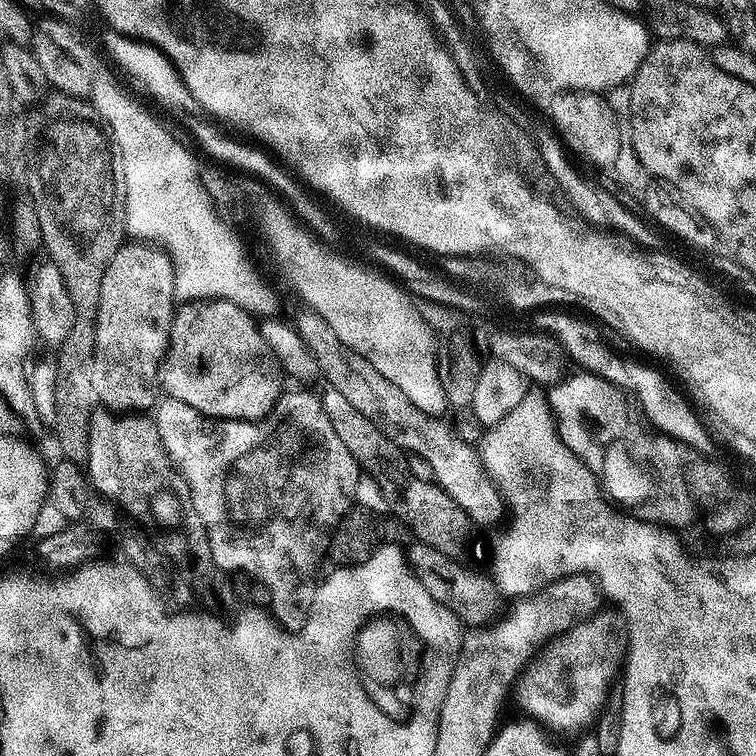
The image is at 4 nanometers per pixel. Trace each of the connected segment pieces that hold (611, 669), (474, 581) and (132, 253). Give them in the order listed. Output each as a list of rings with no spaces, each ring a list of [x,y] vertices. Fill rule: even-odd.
[[[604,610],[581,619],[570,631],[555,637],[549,648],[548,654],[541,653],[529,663],[518,681],[524,686],[525,713],[547,729],[575,733],[591,725],[604,708],[611,680],[626,656],[622,628]]]
[[[419,542],[413,545],[412,550],[410,548],[406,554],[409,561],[418,569],[420,579],[424,581],[433,598],[449,608],[460,619],[461,625],[475,630],[491,625],[497,619],[496,611],[500,608],[502,593],[491,575],[483,576],[482,573],[467,568],[459,559],[439,553],[432,546]]]
[[[152,242],[120,245],[118,254],[106,266],[102,291],[98,293],[92,377],[101,405],[126,414],[155,409],[160,360],[168,349],[177,300],[172,258],[163,248]]]

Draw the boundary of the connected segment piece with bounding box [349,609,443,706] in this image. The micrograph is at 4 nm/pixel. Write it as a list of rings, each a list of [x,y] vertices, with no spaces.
[[[381,609],[378,614],[365,617],[365,621],[359,626],[359,632],[352,643],[352,648],[349,649],[350,658],[355,660],[362,660],[364,662],[364,670],[366,670],[366,678],[368,678],[368,686],[370,692],[378,698],[378,702],[382,706],[388,706],[388,702],[392,700],[392,704],[396,702],[392,694],[382,694],[384,686],[390,686],[392,682],[396,682],[400,678],[400,698],[410,698],[412,702],[412,694],[414,690],[418,692],[424,672],[426,672],[426,662],[430,660],[440,660],[442,655],[438,653],[436,647],[430,644],[430,640],[420,633],[420,629],[415,627],[415,624],[410,623],[410,616],[407,609],[402,612],[396,612],[391,609]]]

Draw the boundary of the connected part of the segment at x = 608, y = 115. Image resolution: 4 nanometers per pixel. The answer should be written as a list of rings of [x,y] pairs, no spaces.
[[[559,92],[551,97],[550,104],[551,125],[559,133],[567,149],[574,154],[577,152],[581,161],[591,156],[589,165],[611,169],[620,153],[622,124],[607,99],[594,92]]]

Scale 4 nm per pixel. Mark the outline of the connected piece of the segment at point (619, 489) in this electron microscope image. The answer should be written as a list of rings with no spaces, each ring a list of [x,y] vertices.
[[[583,370],[574,372],[573,376],[565,375],[557,380],[546,392],[546,401],[552,411],[552,419],[556,422],[556,433],[562,443],[596,473],[609,501],[623,506],[631,515],[647,520],[650,524],[667,526],[673,530],[686,527],[692,520],[694,501],[684,485],[678,460],[676,464],[677,442],[649,427],[627,391],[594,373]]]

